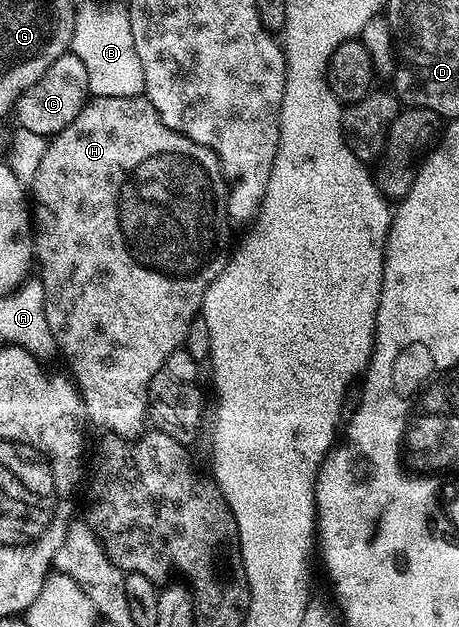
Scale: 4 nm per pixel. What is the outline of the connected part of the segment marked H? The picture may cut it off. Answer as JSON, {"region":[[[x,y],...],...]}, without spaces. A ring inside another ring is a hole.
{"region":[[[143,94],[126,98],[92,96],[82,106],[78,118],[74,118],[74,122],[66,126],[66,130],[48,140],[46,154],[42,154],[42,163],[38,165],[30,182],[30,200],[35,205],[34,260],[38,268],[40,264],[38,279],[44,287],[46,322],[50,322],[50,334],[54,334],[59,355],[64,355],[64,360],[68,363],[67,371],[79,391],[84,416],[92,419],[98,427],[105,428],[105,433],[121,438],[135,438],[146,428],[144,420],[146,424],[150,378],[163,372],[164,363],[170,358],[170,354],[182,347],[192,321],[201,315],[204,295],[210,282],[214,282],[214,278],[218,278],[218,274],[222,274],[228,264],[230,217],[226,203],[226,181],[220,170],[220,159],[206,146],[186,138],[181,132],[170,130],[170,126],[160,121],[160,115]]]}

